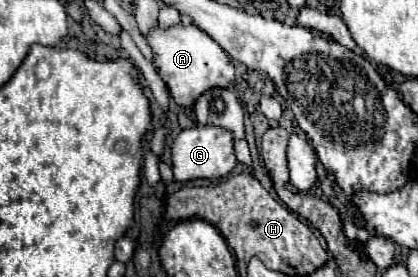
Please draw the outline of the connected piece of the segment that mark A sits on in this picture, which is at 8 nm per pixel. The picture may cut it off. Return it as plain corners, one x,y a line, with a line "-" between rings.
154,23
150,33
146,35
146,41
152,49
152,63
166,83
172,99
180,107
190,107
194,101
208,91
208,87
228,87
234,81
234,65
226,51
204,31
200,31
194,23
192,25
172,25
172,27
160,27

